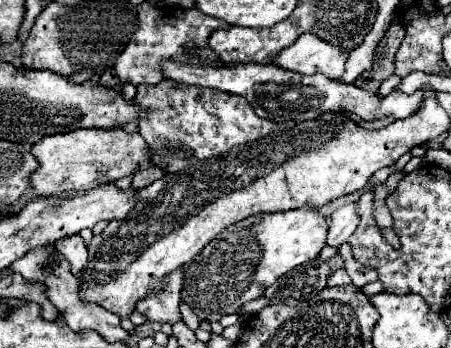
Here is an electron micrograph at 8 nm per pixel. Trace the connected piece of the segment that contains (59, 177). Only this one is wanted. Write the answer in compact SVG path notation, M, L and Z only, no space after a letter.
M81 128L45 136L33 146L31 152L39 160L39 168L31 174L31 186L37 196L61 196L67 190L91 190L101 182L119 180L133 174L137 168L147 166L151 156L143 136L139 132L129 134L123 128Z

